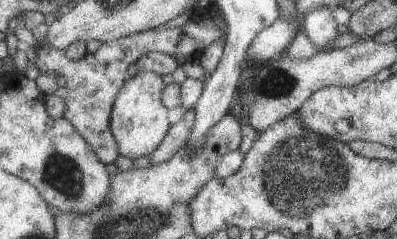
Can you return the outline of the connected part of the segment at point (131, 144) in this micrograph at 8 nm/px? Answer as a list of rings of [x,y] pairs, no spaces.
[[[138,71],[124,82],[116,94],[109,126],[116,138],[117,150],[120,150],[121,156],[134,160],[140,156],[150,155],[163,140],[170,128],[167,121],[168,110],[162,102],[159,102],[159,94],[163,90],[161,78],[157,74],[151,71]]]

